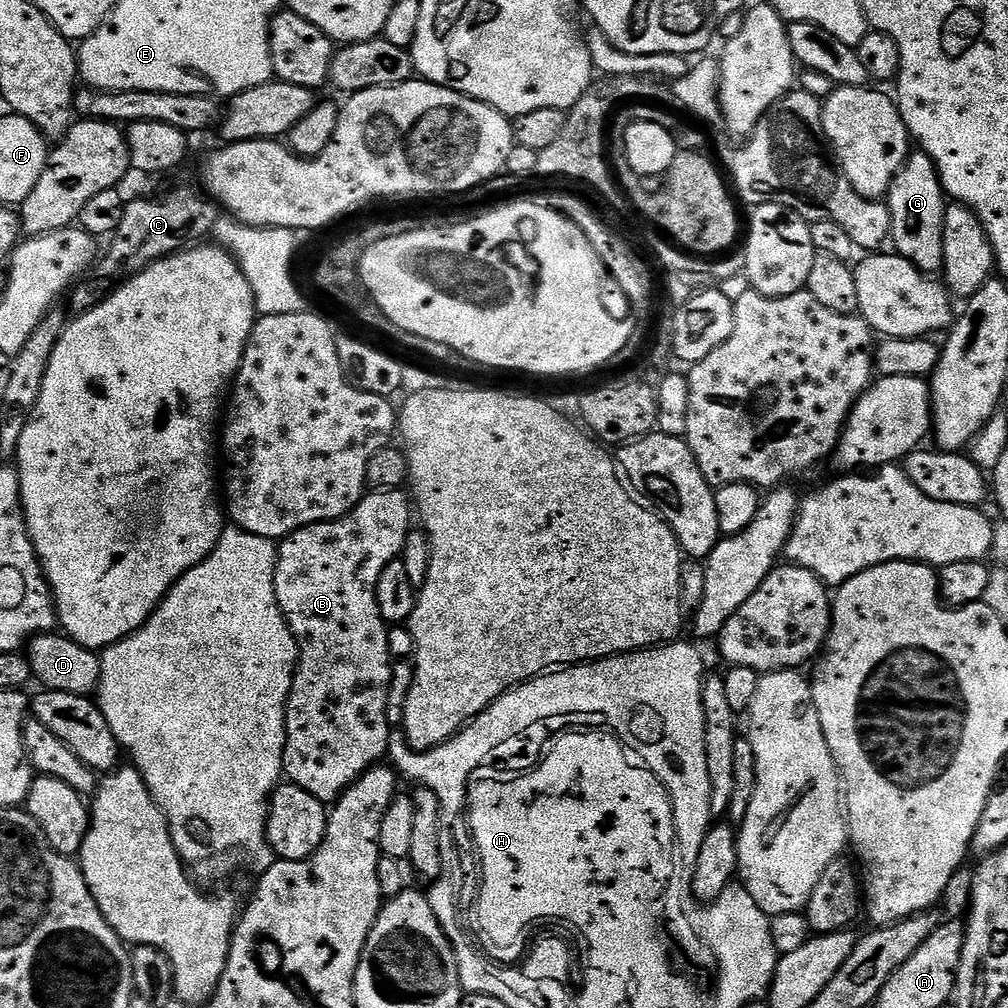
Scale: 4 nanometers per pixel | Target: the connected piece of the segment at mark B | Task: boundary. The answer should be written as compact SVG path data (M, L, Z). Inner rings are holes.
M369 491L364 499L358 502L356 509L347 512L340 520L329 520L326 524L311 524L305 528L299 528L298 531L285 536L278 544L276 553L276 597L278 598L278 606L284 615L284 621L288 623L288 629L292 631L292 637L296 640L298 653L296 677L292 680L292 689L288 695L288 709L286 710L284 776L291 783L302 786L302 790L306 790L306 794L314 794L314 798L318 798L326 806L339 800L341 794L358 777L365 776L371 768L377 767L388 755L390 729L386 718L386 706L388 705L388 691L392 685L394 657L388 648L389 625L384 621L382 614L378 610L376 587L378 586L378 578L382 578L382 570L386 570L386 566L390 566L390 562L397 559L403 550L410 531L408 523L411 520L414 520L414 508L409 497L403 491Z

